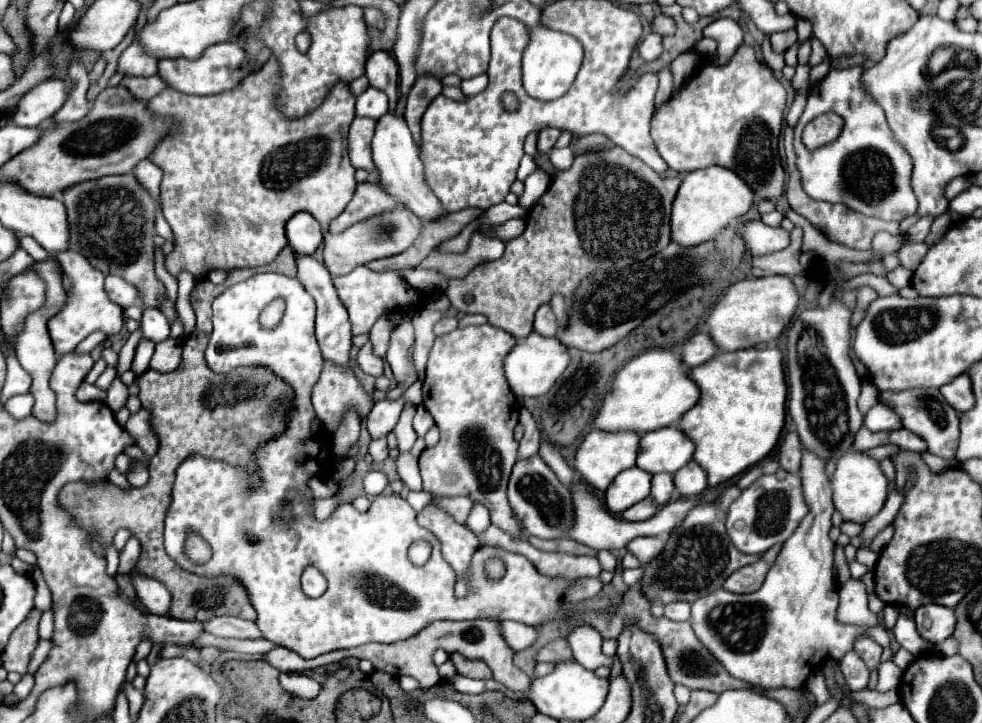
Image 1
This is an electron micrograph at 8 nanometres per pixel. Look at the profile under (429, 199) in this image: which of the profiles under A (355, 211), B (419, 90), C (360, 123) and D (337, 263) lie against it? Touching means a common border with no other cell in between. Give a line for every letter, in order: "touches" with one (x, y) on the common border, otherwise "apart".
A: touches (389, 194)
B: touches (410, 129)
C: touches (372, 155)
D: touches (413, 212)

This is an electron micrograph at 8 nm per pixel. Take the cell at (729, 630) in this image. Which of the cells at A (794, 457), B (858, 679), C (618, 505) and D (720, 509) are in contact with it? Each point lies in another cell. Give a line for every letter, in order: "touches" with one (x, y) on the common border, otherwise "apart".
A: touches (800, 459)
B: touches (845, 654)
C: apart
D: touches (706, 594)

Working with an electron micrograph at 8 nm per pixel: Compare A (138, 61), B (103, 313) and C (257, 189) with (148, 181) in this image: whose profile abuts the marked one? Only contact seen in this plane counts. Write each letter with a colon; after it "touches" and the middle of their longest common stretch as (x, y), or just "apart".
A: apart
B: apart
C: touches (161, 176)

